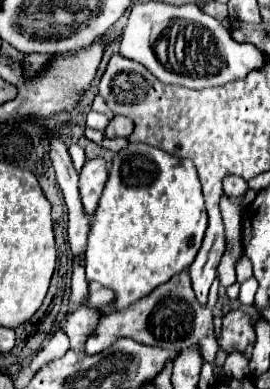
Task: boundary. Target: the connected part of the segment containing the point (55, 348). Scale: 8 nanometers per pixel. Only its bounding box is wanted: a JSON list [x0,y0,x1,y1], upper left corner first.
[31,331,69,371]

